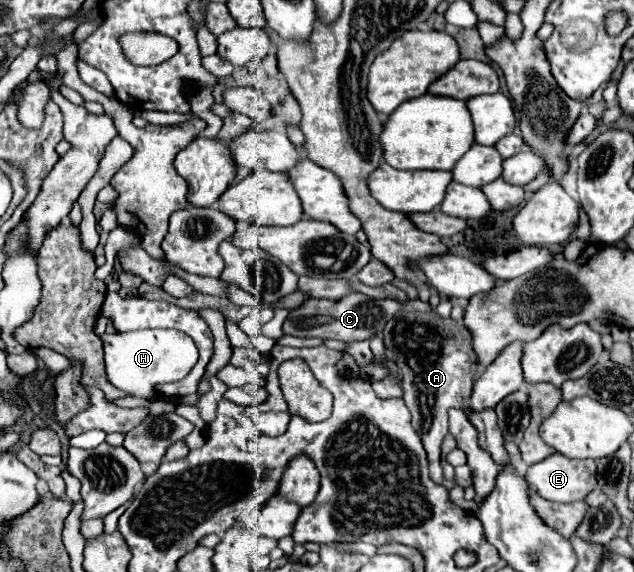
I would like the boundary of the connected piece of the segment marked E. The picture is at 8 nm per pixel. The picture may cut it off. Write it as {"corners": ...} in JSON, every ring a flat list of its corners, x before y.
{"corners":[[560,453,530,465,528,483,548,501,574,503,586,499,596,487,596,463,592,459,568,459]]}

